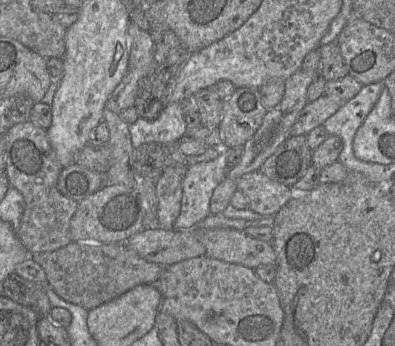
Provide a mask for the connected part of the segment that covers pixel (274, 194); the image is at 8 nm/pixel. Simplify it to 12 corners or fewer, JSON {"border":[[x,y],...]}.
{"border":[[260,170],[237,179],[249,209],[275,216],[293,188]]}

